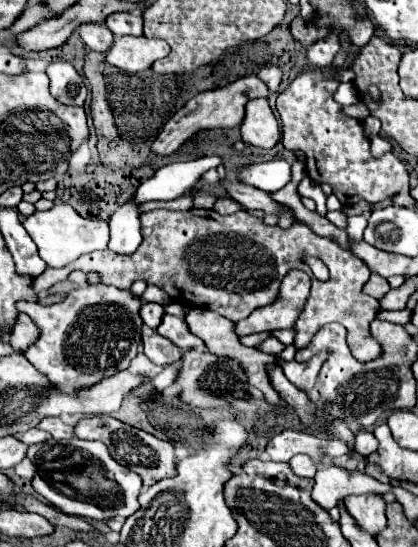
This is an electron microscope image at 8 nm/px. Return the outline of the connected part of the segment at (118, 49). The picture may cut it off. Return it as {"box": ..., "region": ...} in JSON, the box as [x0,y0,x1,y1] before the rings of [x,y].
{"box":[106,37,170,73],"region":[[[116,37],[114,45],[106,53],[106,61],[122,71],[138,73],[148,69],[156,59],[170,53],[166,41],[146,37]]]}

